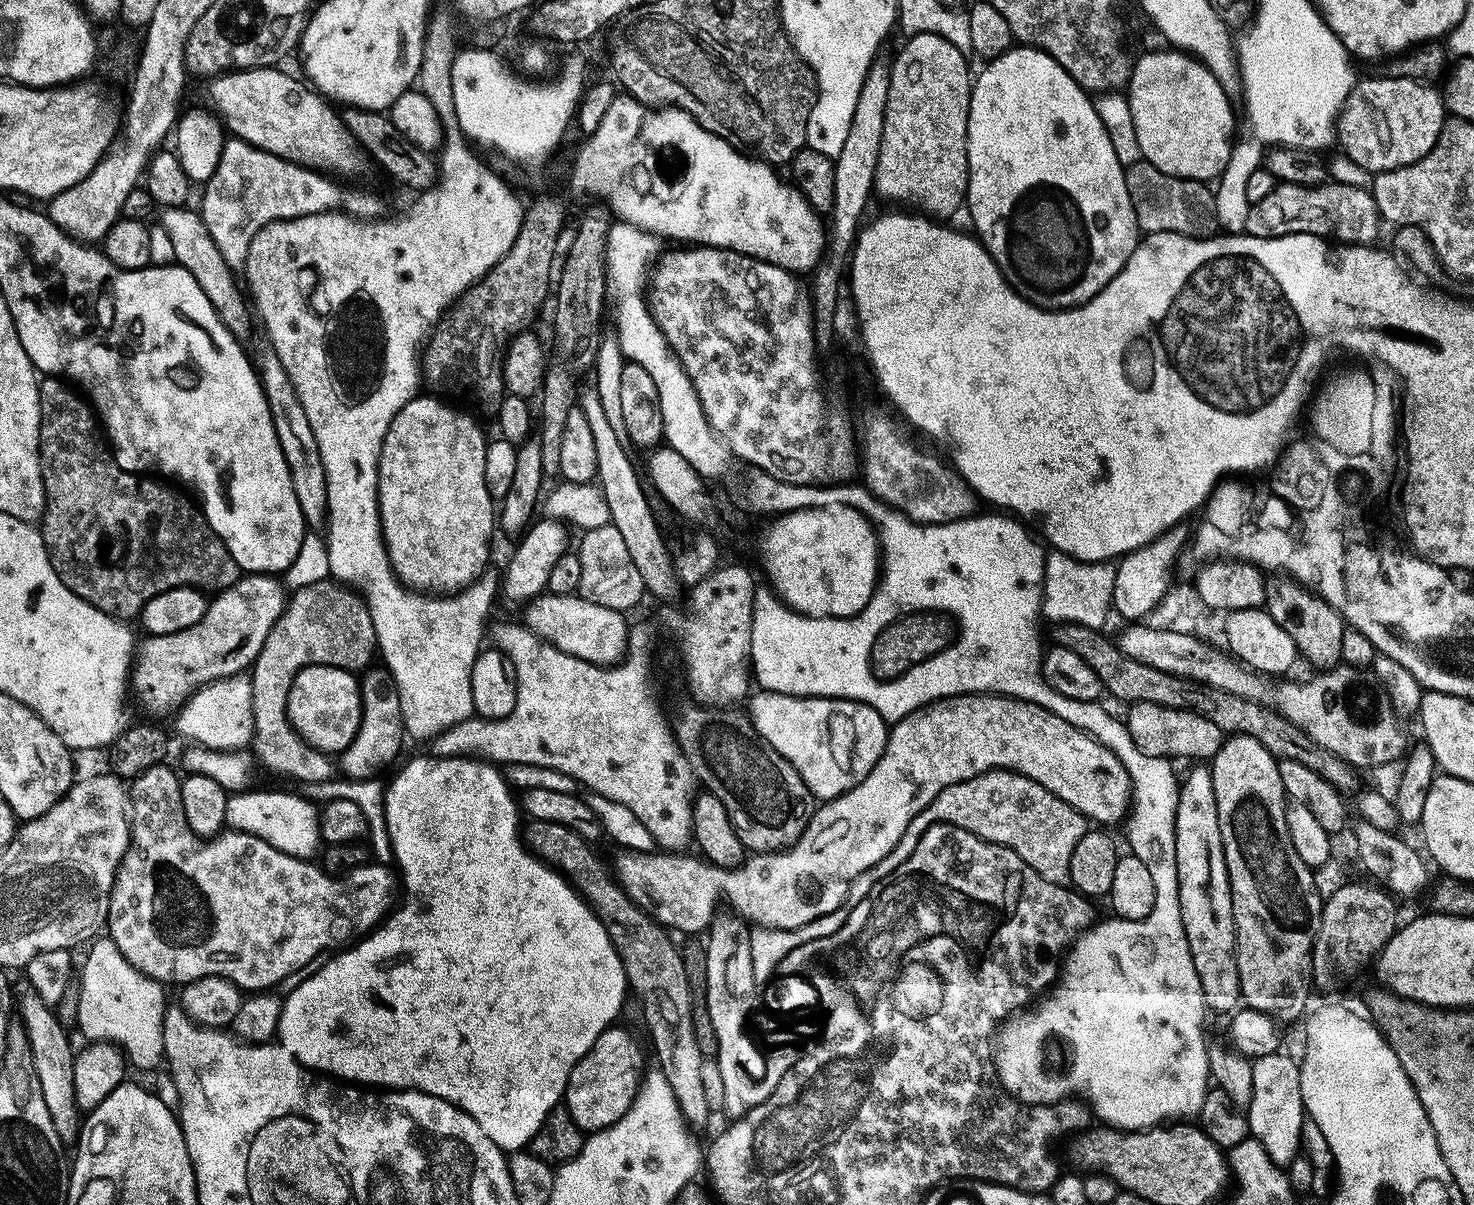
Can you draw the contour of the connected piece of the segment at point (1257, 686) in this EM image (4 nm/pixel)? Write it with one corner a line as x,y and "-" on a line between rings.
1132,622
1127,627
1124,641
1119,641
1118,646
1127,656
1134,658
1134,662
1154,666
1154,670
1162,670
1162,674
1193,680
1205,688
1234,694
1270,708
1300,728
1309,740
1330,750
1330,754
1342,758
1357,770
1384,768
1395,760
1403,761
1409,751
1410,743
1404,733
1405,721
1396,711
1390,694
1375,671
1337,666
1321,671
1305,684
1284,684
1288,682
1269,680
1244,667
1228,652
1219,652
1198,637
1152,630
1143,622

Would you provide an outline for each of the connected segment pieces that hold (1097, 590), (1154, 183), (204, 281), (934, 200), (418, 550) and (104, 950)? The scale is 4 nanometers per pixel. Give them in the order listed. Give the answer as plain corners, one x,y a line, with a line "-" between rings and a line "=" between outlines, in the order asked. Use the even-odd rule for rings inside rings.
1051,551
1045,559
1044,590
1041,599
1043,617
1054,621
1055,625
1074,624
1086,626
1087,629
1101,631
1113,607
1113,594
1117,578
1117,565
1108,561
1106,563
1082,563
1070,555
1058,551
=
1146,162
1135,164
1127,173
1130,202
1134,202
1141,233
1148,236
1178,234
1191,240
1211,240
1221,231
1216,193
1208,184
1162,174
1162,170
=
188,206
165,208
162,212
164,215
162,227
166,230
166,234
170,234
170,242
174,242
176,264
185,268
190,274
194,274
198,286
206,290
206,298
210,298
214,310
220,315
224,325
236,335
236,339
241,342
247,341
247,336
252,332
252,320
254,324
254,314
250,309
249,301
242,288
240,293
240,288
236,285
237,275
234,269
228,265
226,258
222,258
218,246
214,246
214,238
210,238
210,230
206,230
203,216
199,211
192,209
191,212
190,209
191,207
=
922,34
911,37
907,41
908,45
900,52
900,57
896,61
891,61
892,77
890,78
890,98
886,102
886,130
882,137
881,158
878,160
877,181
884,180
908,180
904,188
884,188
879,189
878,196
884,200
893,200
893,205
907,206
917,213
929,218
935,218
940,222
951,221
951,216
956,216
965,207
968,198
968,187
970,186
970,158
968,157
968,135
970,134
970,102
972,101
972,86
974,83
974,72
968,69
969,57
964,56
958,48
934,34
=
421,395
411,400
394,418
390,430
386,434
386,442
382,446
380,455
380,525
384,531
384,545
388,547
388,557
392,568
396,571
396,577
404,583
407,588
425,594
455,594
471,588
477,580
485,575
484,567
492,556
492,535
498,532
498,504
493,500
490,490
486,490
486,454
490,443
489,437
484,437
480,424
472,416
451,408
451,403
437,398
435,395
=
100,938
87,949
88,957
84,960
78,972
78,991
80,994
80,1009
77,1011
76,1020
80,1024
80,1032
88,1039
88,1042
99,1042
102,1044
115,1044
121,1049
126,1057
127,1063
132,1064
142,1071
148,1072
165,1063
164,1059
164,1004
165,985
159,980
151,980
146,974
142,974
129,962
118,950
118,946
110,938

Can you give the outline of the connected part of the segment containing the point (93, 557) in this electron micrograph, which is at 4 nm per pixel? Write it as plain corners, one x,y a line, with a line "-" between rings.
60,378
45,379
40,385
40,465
44,467
44,494
48,498
42,531
58,578
90,606
125,622
132,622
135,616
137,619
145,604
170,590
198,588
219,594
235,586
242,579
238,562
213,534
203,511
167,488
172,487
167,483
122,470
91,403
79,400
71,390

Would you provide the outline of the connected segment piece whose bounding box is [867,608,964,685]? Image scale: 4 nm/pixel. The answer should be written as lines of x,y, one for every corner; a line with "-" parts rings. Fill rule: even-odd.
920,608
909,609
908,612
897,612
895,617
888,623
883,624
880,632
873,637
872,645
868,649
868,673
872,680
882,682
883,685
896,684
904,680
906,676
911,676
918,668
930,664
933,660
938,660
941,656
952,652
954,646
964,638
964,624
956,612
948,611
945,608
-
895,632
904,632
904,648
902,644
902,663
900,667
894,669
894,675
887,676
886,670
881,670
878,666
878,646
889,643
893,639

